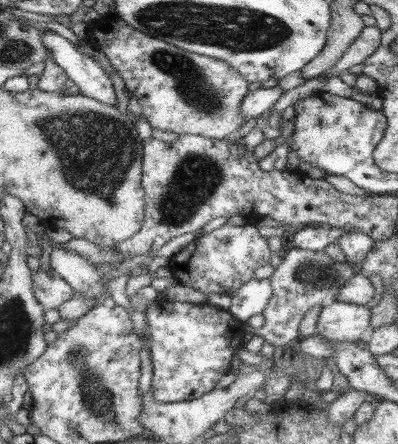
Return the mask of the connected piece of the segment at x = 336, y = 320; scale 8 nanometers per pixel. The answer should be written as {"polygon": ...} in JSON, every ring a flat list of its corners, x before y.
{"polygon":[[329,301,317,320,317,334,333,342,355,342,368,332,371,310,356,303]]}

